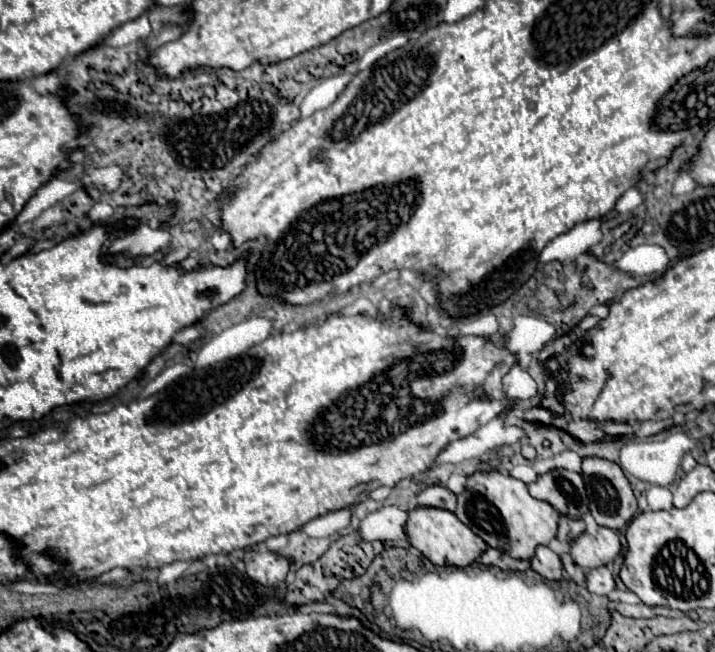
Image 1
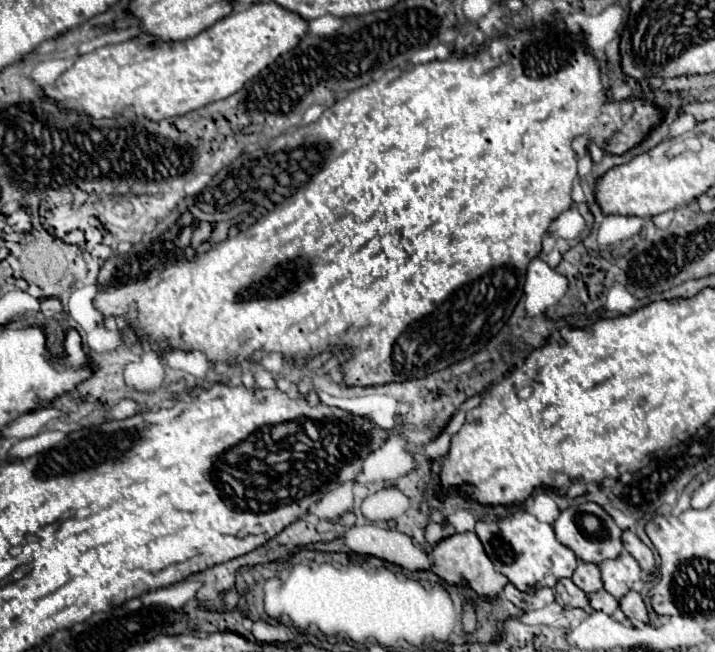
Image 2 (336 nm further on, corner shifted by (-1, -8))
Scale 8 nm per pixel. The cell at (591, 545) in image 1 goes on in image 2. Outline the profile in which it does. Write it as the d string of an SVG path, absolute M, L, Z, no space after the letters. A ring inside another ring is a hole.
M622 552L618 560L608 560L606 564L600 564L600 572L604 580L604 590L608 590L616 598L622 598L632 588L632 584L642 578L640 564L628 552Z

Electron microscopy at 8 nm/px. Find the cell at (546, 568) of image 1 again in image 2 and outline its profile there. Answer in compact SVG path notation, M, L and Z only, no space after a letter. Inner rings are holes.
M560 580L556 592L558 592L558 600L562 604L568 604L572 608L586 608L588 606L588 596L572 580Z

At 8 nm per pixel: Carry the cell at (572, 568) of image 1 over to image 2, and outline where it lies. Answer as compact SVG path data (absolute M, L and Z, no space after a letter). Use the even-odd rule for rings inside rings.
M598 590L594 594L588 594L590 598L590 610L592 612L604 612L604 614L614 614L618 610L618 600L608 594L606 590Z

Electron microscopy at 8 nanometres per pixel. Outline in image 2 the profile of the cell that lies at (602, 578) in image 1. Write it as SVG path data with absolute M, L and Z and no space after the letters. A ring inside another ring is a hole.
M628 592L624 598L620 598L620 610L628 618L648 622L648 610L646 610L646 604L638 592Z

